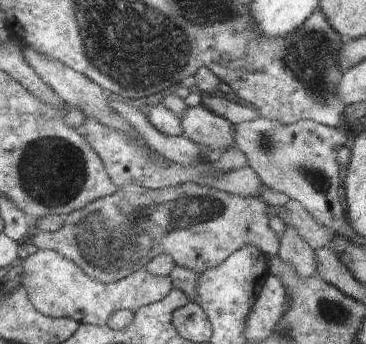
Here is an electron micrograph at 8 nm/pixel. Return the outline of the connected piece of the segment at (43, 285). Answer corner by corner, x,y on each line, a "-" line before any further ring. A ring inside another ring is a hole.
38,250
24,255
21,283
36,310
52,318
71,318
78,324
107,326
111,314
118,309
136,310
165,299
173,284
171,276
156,276
147,271
135,272
121,281
95,281
75,262
55,250

